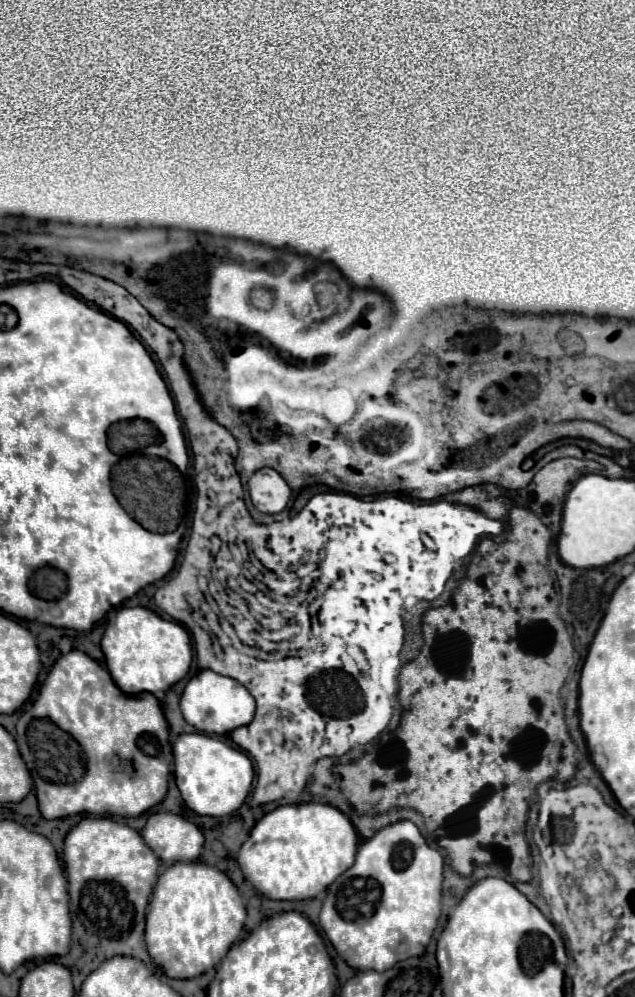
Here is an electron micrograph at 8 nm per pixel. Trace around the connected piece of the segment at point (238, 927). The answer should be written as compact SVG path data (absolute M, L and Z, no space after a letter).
M176 862L158 878L146 912L146 948L168 978L194 978L214 968L236 942L246 920L240 892L230 878L204 862Z

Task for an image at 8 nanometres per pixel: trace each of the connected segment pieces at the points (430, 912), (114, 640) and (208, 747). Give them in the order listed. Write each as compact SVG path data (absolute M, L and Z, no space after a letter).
M402 820L402 822L396 822L396 824L390 824L386 828L382 828L380 832L376 832L370 840L366 840L360 848L358 848L358 854L356 854L356 862L352 868L348 868L334 884L328 886L328 896L322 904L322 912L320 912L320 926L324 928L328 940L334 944L336 952L356 970L388 970L390 966L406 960L406 958L412 958L412 956L422 956L430 938L432 938L432 932L438 924L438 918L440 918L440 900L442 896L442 883L443 883L443 867L444 858L438 850L430 848L424 840L424 836L420 834L420 830L416 828L416 824L408 822L408 820Z
M142 606L120 608L114 622L106 628L100 646L108 672L112 674L116 686L126 694L164 692L188 674L192 662L188 632L180 624L164 620Z
M180 734L174 742L174 776L178 790L190 810L204 816L226 816L236 812L254 780L250 758L237 748L206 734Z

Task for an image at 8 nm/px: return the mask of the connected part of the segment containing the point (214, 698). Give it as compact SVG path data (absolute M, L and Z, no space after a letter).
M202 670L186 684L182 692L180 708L184 720L192 724L196 730L206 734L226 734L238 726L246 726L254 718L256 702L252 694L246 692L246 688L234 678L216 674L212 670Z

